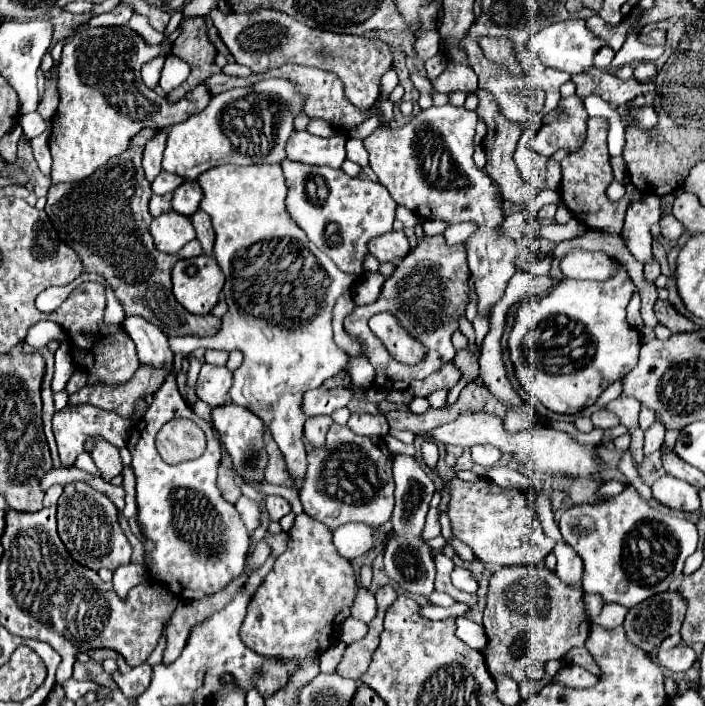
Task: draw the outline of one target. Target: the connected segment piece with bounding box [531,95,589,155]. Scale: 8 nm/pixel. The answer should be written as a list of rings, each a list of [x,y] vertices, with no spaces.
[[[577,95],[561,99],[559,107],[567,111],[565,117],[543,125],[539,133],[531,139],[531,147],[539,149],[541,155],[553,155],[559,149],[569,149],[569,153],[575,153],[585,143],[585,127],[589,115],[585,115],[581,99]]]

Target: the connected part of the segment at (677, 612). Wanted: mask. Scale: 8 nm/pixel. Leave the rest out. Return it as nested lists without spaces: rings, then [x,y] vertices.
[[[663,591],[663,593],[657,593],[645,601],[641,601],[639,605],[631,607],[627,617],[625,617],[625,633],[627,633],[627,639],[643,649],[645,653],[653,653],[661,641],[673,633],[679,633],[681,629],[681,623],[683,623],[683,617],[685,617],[685,611],[687,611],[687,601],[685,597],[679,593],[679,591]]]

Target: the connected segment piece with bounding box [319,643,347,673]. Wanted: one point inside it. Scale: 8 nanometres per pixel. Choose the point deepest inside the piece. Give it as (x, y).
(330, 659)

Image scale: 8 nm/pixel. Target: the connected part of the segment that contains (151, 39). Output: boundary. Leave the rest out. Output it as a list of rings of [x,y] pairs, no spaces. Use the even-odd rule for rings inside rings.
[[[133,13],[133,17],[129,19],[129,27],[139,35],[143,37],[149,45],[161,45],[161,43],[172,43],[180,35],[179,27],[170,35],[163,35],[163,33],[157,33],[151,23],[149,23],[149,17],[141,15],[141,13]]]

